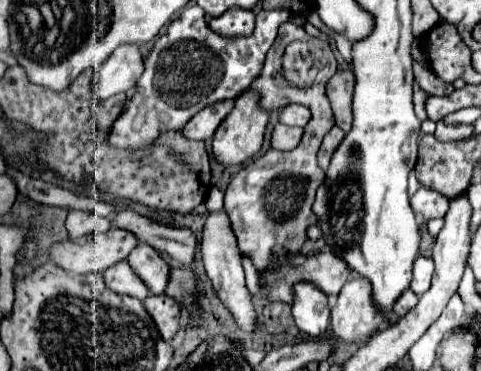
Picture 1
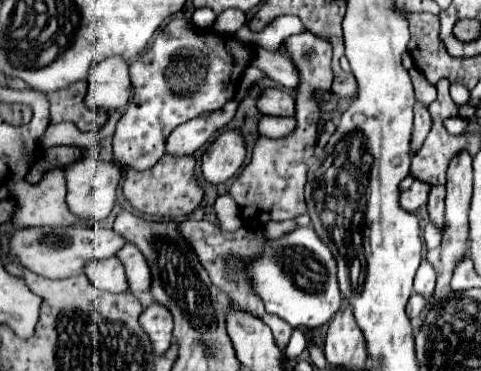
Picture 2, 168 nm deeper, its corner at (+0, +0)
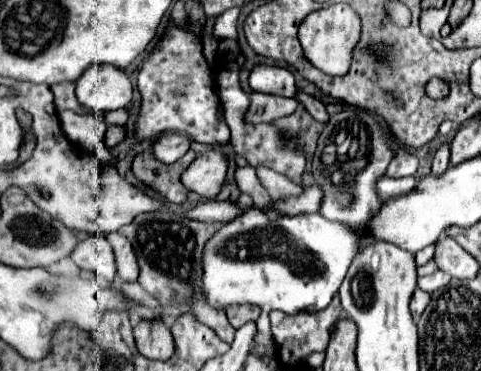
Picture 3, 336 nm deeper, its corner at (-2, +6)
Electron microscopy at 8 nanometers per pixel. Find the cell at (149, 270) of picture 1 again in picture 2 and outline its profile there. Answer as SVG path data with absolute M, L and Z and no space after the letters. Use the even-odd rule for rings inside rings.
M125 243L117 251L117 259L125 267L127 281L129 281L129 291L131 293L147 291L149 283L151 283L151 275L149 275L149 265L145 263L145 257L141 255L141 251L137 251L137 247L133 247L131 243Z

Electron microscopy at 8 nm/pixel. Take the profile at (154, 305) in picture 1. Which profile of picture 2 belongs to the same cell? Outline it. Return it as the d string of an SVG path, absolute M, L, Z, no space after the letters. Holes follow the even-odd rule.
M159 303L149 305L139 317L139 325L151 339L153 355L163 355L171 345L173 317L169 315L169 309L161 307Z

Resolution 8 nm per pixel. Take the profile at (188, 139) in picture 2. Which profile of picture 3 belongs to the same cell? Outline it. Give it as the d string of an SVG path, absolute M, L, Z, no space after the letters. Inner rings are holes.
M163 133L155 143L153 143L153 153L159 161L163 163L175 163L179 161L189 149L191 149L191 137L183 135L183 133Z

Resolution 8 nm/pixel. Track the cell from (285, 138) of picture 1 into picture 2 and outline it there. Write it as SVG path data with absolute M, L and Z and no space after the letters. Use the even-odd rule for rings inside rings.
M263 115L259 119L259 133L271 139L279 139L289 135L289 131L293 131L295 127L295 117L271 117L271 115Z

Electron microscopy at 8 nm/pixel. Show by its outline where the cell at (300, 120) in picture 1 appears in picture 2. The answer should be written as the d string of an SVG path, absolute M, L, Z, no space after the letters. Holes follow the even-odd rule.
M265 89L257 99L263 115L295 115L295 99L283 89Z

